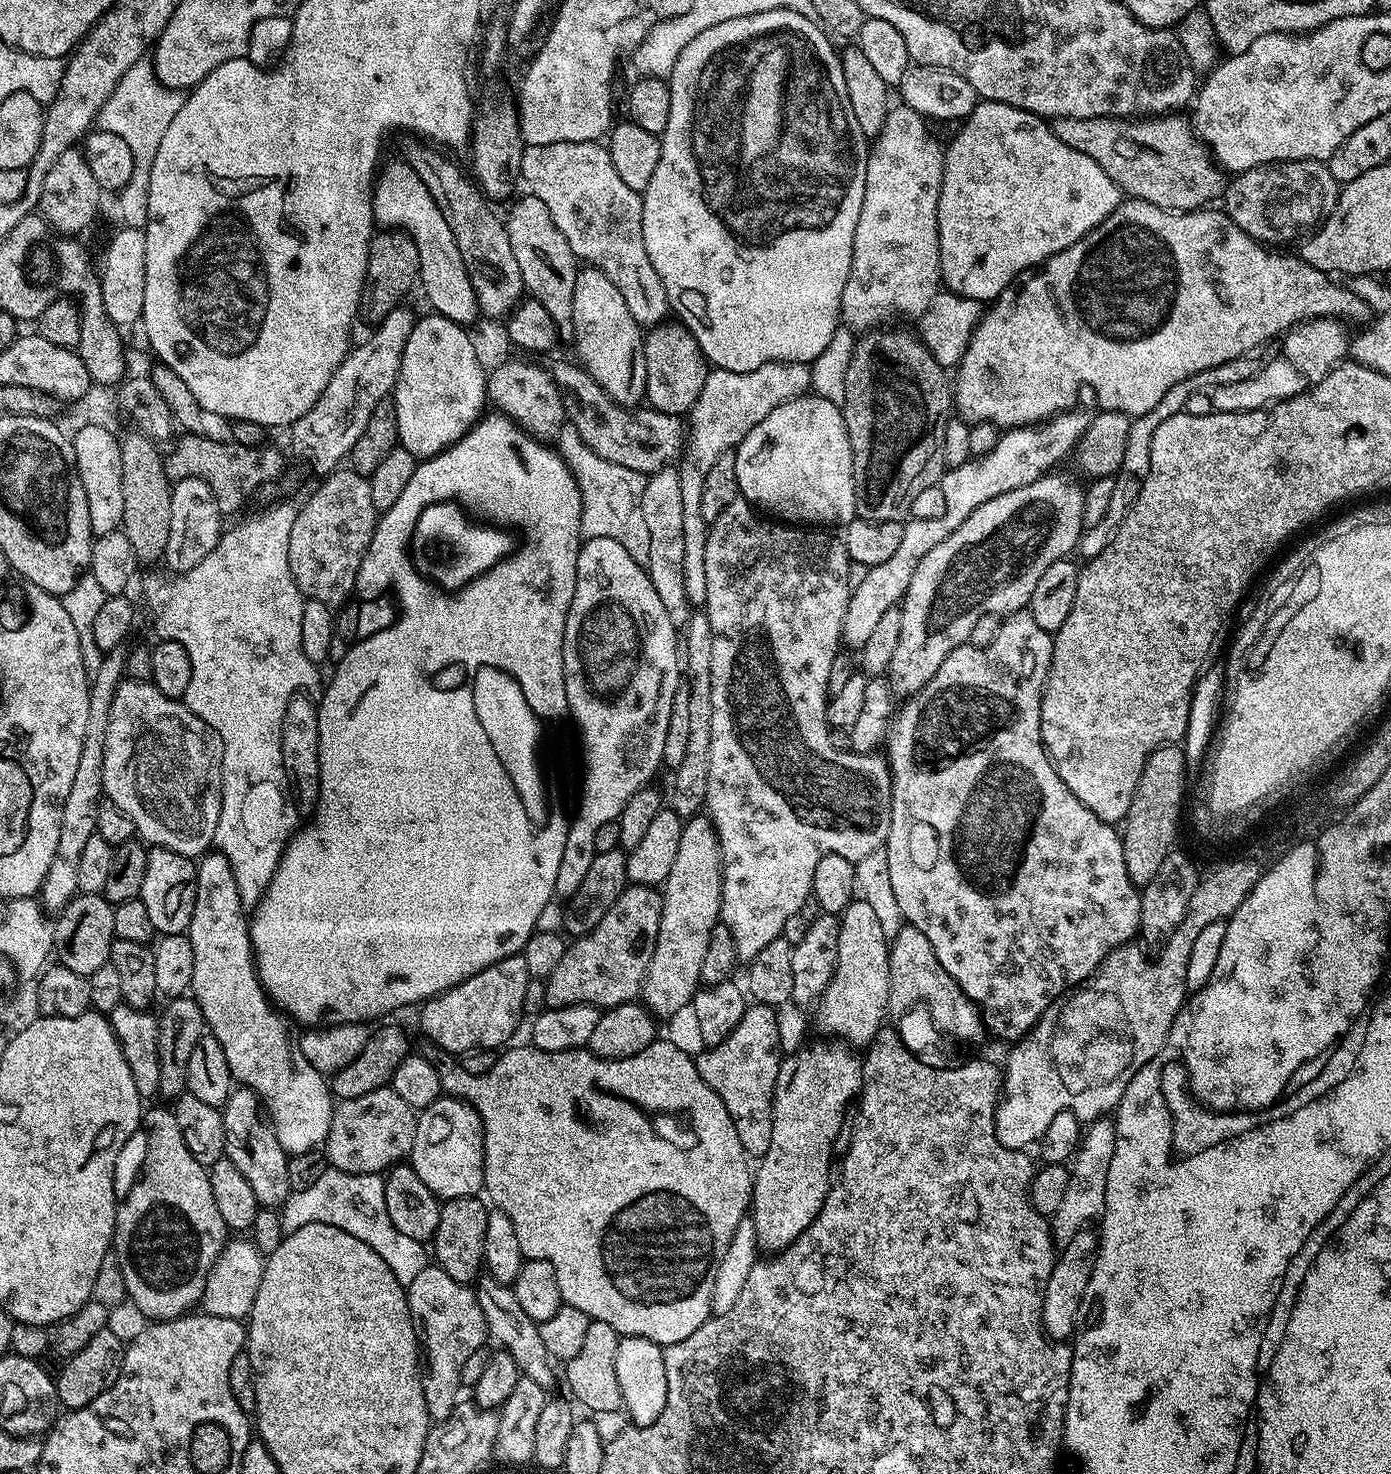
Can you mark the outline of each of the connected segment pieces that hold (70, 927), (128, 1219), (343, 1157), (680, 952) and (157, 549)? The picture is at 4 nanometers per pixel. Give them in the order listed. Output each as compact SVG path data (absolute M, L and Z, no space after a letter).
M77 894L58 913L54 920L54 956L66 970L90 977L94 970L106 966L112 959L114 930L114 905L103 894Z
M152 1108L143 1113L142 1128L146 1133L148 1131L148 1145L144 1148L144 1165L140 1168L140 1177L132 1184L132 1189L128 1193L123 1193L116 1210L116 1233L112 1235L112 1248L118 1258L118 1266L122 1266L122 1278L126 1278L126 1290L128 1291L128 1300L144 1316L152 1316L153 1321L174 1320L178 1316L191 1313L192 1308L201 1303L204 1295L204 1287L208 1281L210 1270L214 1262L220 1256L226 1243L226 1229L222 1222L222 1214L218 1214L218 1205L214 1202L214 1194L210 1190L210 1178L208 1177L208 1168L199 1164L195 1160L194 1154L190 1154L186 1142L182 1139L182 1129L178 1126L178 1118L175 1111L164 1108Z
M391 1086L362 1094L362 1098L339 1101L332 1110L326 1141L329 1165L350 1174L383 1173L411 1153L417 1119L417 1109L402 1102Z
M704 814L685 819L674 866L670 866L670 874L662 885L662 922L642 989L643 1003L657 1017L672 1016L683 1008L685 1011L701 987L700 971L706 959L706 946L710 946L714 926L721 923L723 865L720 839L712 821Z
M133 430L120 440L122 454L122 524L120 530L126 534L134 549L137 563L141 565L159 563L165 554L167 535L170 534L171 481L164 472L155 441L139 430Z

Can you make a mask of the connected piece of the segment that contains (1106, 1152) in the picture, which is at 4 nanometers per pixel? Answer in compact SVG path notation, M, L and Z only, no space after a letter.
M1101 1118L1091 1121L1083 1133L1080 1147L1070 1164L1068 1189L1062 1198L1062 1206L1050 1218L1052 1238L1057 1245L1063 1246L1078 1234L1081 1228L1091 1225L1103 1213L1106 1202L1106 1174L1110 1170L1110 1158L1114 1158L1116 1145L1116 1121Z

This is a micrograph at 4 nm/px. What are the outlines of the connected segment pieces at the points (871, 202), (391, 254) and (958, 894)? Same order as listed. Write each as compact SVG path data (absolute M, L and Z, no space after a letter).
M900 102L889 107L886 126L871 141L866 162L866 190L862 194L862 214L854 230L852 265L842 290L840 319L853 333L863 334L887 325L895 316L919 318L942 290L938 250L938 194L944 177L942 144L932 137L929 121Z
M380 230L373 235L368 247L368 261L364 285L360 295L359 319L369 320L369 325L379 325L380 321L390 314L390 310L401 307L405 303L404 295L417 283L420 275L420 259L418 246L412 237L403 230Z
M1021 610L1021 611L1018 611L1018 612L1014 612L1014 613L1011 613L1011 615L1009 615L1009 616L1008 616L1008 617L1007 617L1007 619L1005 619L1005 620L1004 620L1004 621L1003 621L1003 623L1001 623L1001 626L1000 626L1000 629L999 629L999 630L998 630L998 638L994 638L994 642L990 642L990 646L986 646L986 647L985 647L985 648L976 648L976 647L974 647L974 645L972 645L972 644L969 644L969 643L966 643L966 644L964 644L964 645L962 645L962 646L961 646L961 648L956 648L956 649L955 649L955 650L953 650L953 652L952 652L952 653L951 653L951 654L949 654L949 656L948 656L948 657L947 657L947 658L946 658L946 662L942 662L942 666L938 666L938 670L937 670L937 671L936 671L936 673L935 673L935 674L934 674L934 678L930 678L930 682L926 682L926 686L922 686L922 690L918 690L918 691L917 691L917 692L913 692L913 693L911 693L911 695L909 695L909 696L908 696L908 697L907 697L907 699L905 699L905 700L908 700L908 701L906 701L906 702L905 702L905 704L904 704L904 705L902 705L902 706L901 706L901 708L900 708L900 709L898 709L898 710L897 710L897 712L896 712L896 717L894 717L894 718L893 718L893 720L892 720L892 725L890 725L890 726L889 726L889 728L888 728L888 719L890 719L890 718L891 718L891 716L892 716L892 696L893 696L893 693L892 693L892 692L891 692L891 691L890 691L890 688L889 688L889 692L890 692L890 693L888 693L888 688L887 688L887 686L886 686L886 685L884 685L884 684L883 684L883 683L884 683L884 682L885 682L885 681L884 681L884 680L883 680L883 679L880 679L880 678L872 678L872 679L869 679L869 681L868 681L868 685L867 685L867 686L866 686L866 698L865 698L865 699L863 699L863 701L862 701L862 711L861 711L861 712L860 712L860 713L859 713L859 714L858 714L858 720L857 720L857 721L856 721L856 722L854 722L854 726L853 726L853 727L852 727L852 728L851 728L851 730L850 730L850 731L851 731L851 734L852 734L852 738L853 738L853 749L855 749L855 751L857 751L857 752L863 752L863 753L865 753L865 754L868 754L868 753L871 753L871 752L872 752L872 751L873 751L873 750L876 750L876 749L879 749L879 748L876 748L876 747L878 747L878 746L879 746L879 744L880 744L880 743L882 743L882 742L883 742L883 740L884 740L884 735L886 735L886 734L887 734L887 732L888 732L888 752L887 752L887 751L886 751L886 759L887 759L887 761L888 761L888 763L889 763L889 765L891 765L891 769L892 769L892 774L893 774L893 777L896 777L896 778L900 778L900 775L902 775L902 774L903 774L903 772L904 772L904 768L908 768L908 784L900 784L900 782L896 782L896 783L893 783L893 786L892 786L892 813L891 813L891 814L890 814L890 830L889 830L889 831L888 831L888 839L887 839L887 841L886 841L886 847L887 847L887 850L888 850L888 857L889 857L889 858L890 858L890 883L891 883L891 884L892 884L892 885L893 885L893 886L894 886L894 895L895 895L895 896L896 896L896 897L898 897L898 910L899 910L899 911L900 911L900 914L901 914L901 917L903 917L903 919L904 919L904 920L905 920L905 921L907 921L907 923L908 923L908 924L909 924L909 925L911 925L911 927L913 927L913 928L917 928L917 929L918 929L918 930L922 930L922 934L926 934L926 942L930 942L930 946L931 946L931 947L932 947L932 949L933 949L933 950L934 950L934 958L938 958L938 962L939 962L939 963L940 963L940 965L941 965L941 966L942 966L942 970L946 970L946 974L950 974L950 978L954 978L954 982L958 982L958 986L959 986L959 987L960 987L960 988L961 988L961 990L963 990L963 992L964 992L964 993L965 993L965 994L966 994L966 998L970 998L970 999L971 999L971 1000L972 1000L972 1001L973 1001L973 1002L975 1002L975 1004L976 1004L976 1007L977 1007L977 1008L979 1008L979 1009L981 1009L981 1010L982 1010L982 1019L983 1019L983 1022L984 1022L984 1027L985 1027L985 1029L987 1029L987 1031L988 1031L988 1032L989 1032L989 1033L991 1033L991 1035L992 1035L992 1032L993 1032L993 1034L994 1034L994 1035L996 1035L996 1036L997 1036L997 1038L998 1038L998 1039L1000 1039L1000 1040L1008 1040L1008 1041L1007 1041L1007 1042L1015 1042L1015 1041L1018 1041L1018 1040L1023 1040L1023 1039L1024 1039L1024 1037L1025 1037L1025 1036L1027 1036L1027 1035L1028 1035L1028 1033L1029 1033L1029 1032L1031 1032L1031 1030L1032 1030L1032 1028L1033 1028L1033 1026L1035 1026L1035 1024L1036 1024L1036 1023L1037 1023L1037 1022L1039 1022L1039 1020L1040 1020L1040 1019L1041 1019L1041 1018L1042 1018L1042 1014L1043 1014L1043 1013L1044 1013L1044 1011L1045 1011L1045 1010L1047 1010L1047 1009L1048 1009L1048 1008L1049 1008L1049 1006L1051 1006L1051 1004L1053 1004L1053 1002L1054 1002L1054 1001L1055 1001L1055 1000L1056 1000L1056 999L1057 999L1057 998L1060 998L1060 997L1063 997L1063 996L1064 996L1064 995L1065 995L1065 993L1067 993L1067 992L1068 992L1068 991L1069 991L1069 990L1072 990L1072 989L1075 989L1075 988L1076 988L1076 987L1077 987L1077 986L1080 986L1080 985L1083 985L1083 984L1084 984L1084 983L1085 983L1085 981L1087 981L1087 980L1088 980L1088 979L1089 979L1089 977L1091 977L1091 976L1092 976L1092 975L1093 975L1093 973L1095 973L1095 971L1096 971L1096 969L1097 969L1097 968L1099 968L1099 967L1100 967L1100 963L1101 963L1101 962L1102 962L1102 961L1104 961L1104 959L1106 959L1106 957L1107 957L1107 956L1108 956L1108 955L1109 955L1109 954L1111 954L1111 953L1112 953L1112 951L1113 951L1113 950L1114 950L1114 949L1115 949L1115 948L1120 948L1120 947L1121 947L1121 946L1122 946L1122 945L1123 945L1123 944L1126 944L1126 943L1129 943L1129 941L1131 941L1131 940L1132 940L1132 939L1133 939L1133 937L1135 937L1135 936L1136 936L1136 935L1137 935L1137 933L1139 933L1139 931L1140 931L1140 893L1141 893L1141 889L1140 889L1140 888L1139 888L1139 887L1138 887L1138 885L1137 885L1137 884L1135 884L1135 883L1134 883L1134 881L1132 881L1132 879L1131 879L1131 878L1130 878L1130 874L1129 874L1129 873L1128 873L1128 871L1127 871L1127 870L1126 870L1126 858L1125 858L1125 857L1124 857L1124 841L1123 841L1123 839L1122 839L1122 836L1121 836L1121 833L1120 833L1120 832L1119 832L1119 831L1117 831L1117 829L1116 829L1116 828L1115 828L1115 827L1113 827L1113 825L1110 825L1110 824L1107 824L1107 822L1105 822L1105 820L1103 820L1103 819L1102 819L1102 818L1098 818L1098 817L1097 817L1097 816L1096 816L1096 815L1094 815L1094 814L1093 814L1093 813L1092 813L1092 812L1091 812L1091 811L1090 811L1090 809L1088 809L1088 807L1086 807L1086 806L1085 806L1085 804L1083 804L1083 803L1082 803L1082 802L1078 802L1078 798L1074 798L1074 794L1070 794L1070 790L1069 790L1069 789L1068 789L1068 787L1067 787L1067 786L1066 786L1066 782L1062 782L1062 778L1061 778L1061 777L1060 777L1060 776L1059 776L1059 774L1057 774L1057 772L1056 772L1056 767L1054 767L1054 765L1052 765L1052 759L1050 759L1050 757L1049 757L1049 756L1048 756L1048 752L1047 752L1047 751L1046 751L1046 749L1045 749L1045 748L1044 748L1044 743L1043 743L1043 742L1041 742L1041 741L1040 741L1040 697L1041 697L1041 696L1043 696L1043 694L1044 694L1044 681L1045 681L1045 680L1047 680L1047 679L1048 679L1048 667L1049 667L1049 666L1050 666L1050 662L1051 662L1051 661L1052 661L1052 637L1053 637L1053 633L1051 633L1051 632L1047 632L1047 631L1046 631L1046 630L1042 630L1042 626L1038 626L1038 622L1034 622L1034 618L1033 618L1033 617L1032 617L1032 615L1031 615L1031 614L1029 614L1029 613L1028 613L1028 612L1027 612L1027 611L1026 611L1026 610Z

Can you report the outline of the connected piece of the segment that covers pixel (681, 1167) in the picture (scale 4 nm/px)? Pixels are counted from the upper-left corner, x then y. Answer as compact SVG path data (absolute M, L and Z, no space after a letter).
M663 1038L653 1040L646 1050L630 1058L617 1060L604 1060L589 1052L587 1047L561 1052L547 1052L531 1046L509 1047L504 1050L509 1052L501 1051L497 1055L494 1066L490 1066L486 1074L471 1076L467 1070L462 1070L453 1053L441 1052L440 1047L431 1042L425 1045L422 1055L436 1066L441 1089L449 1096L468 1101L480 1115L484 1131L483 1191L488 1192L487 1199L504 1212L510 1222L514 1222L514 1234L518 1234L518 1246L522 1246L525 1258L545 1260L554 1266L563 1303L574 1306L574 1310L582 1310L589 1320L614 1326L621 1336L650 1338L661 1346L690 1338L698 1326L708 1321L712 1311L714 1278L718 1275L718 1266L722 1266L722 1254L726 1254L726 1246L730 1246L738 1222L746 1219L750 1212L754 1172L750 1167L750 1157L742 1150L742 1142L738 1142L738 1130L734 1130L734 1122L722 1098L702 1082L702 1074L698 1074L696 1061L691 1055L687 1056L678 1045Z

